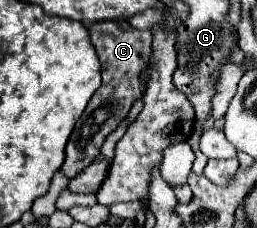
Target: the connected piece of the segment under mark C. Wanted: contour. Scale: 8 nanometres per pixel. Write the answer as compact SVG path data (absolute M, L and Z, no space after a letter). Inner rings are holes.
M100 21L90 25L88 31L92 37L92 45L96 47L96 53L102 63L102 85L92 95L86 111L78 119L68 139L66 161L62 165L68 177L76 177L82 169L86 169L94 161L106 135L120 125L120 121L128 115L132 103L144 93L144 87L138 77L140 77L140 71L148 65L148 59L152 53L152 33L132 29L128 21Z

